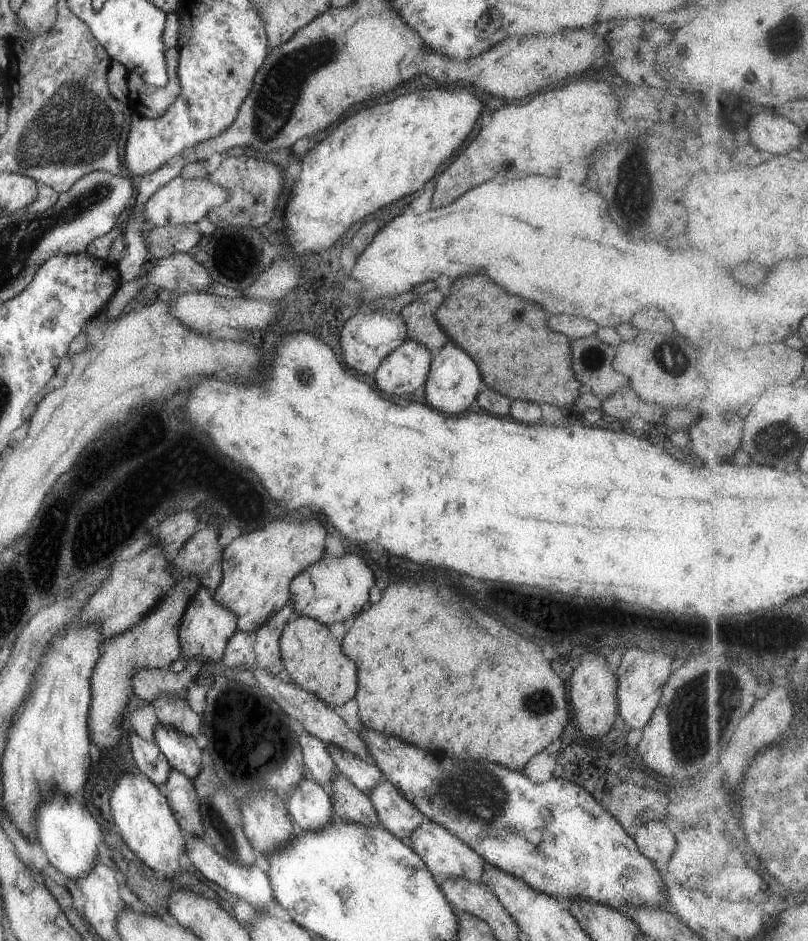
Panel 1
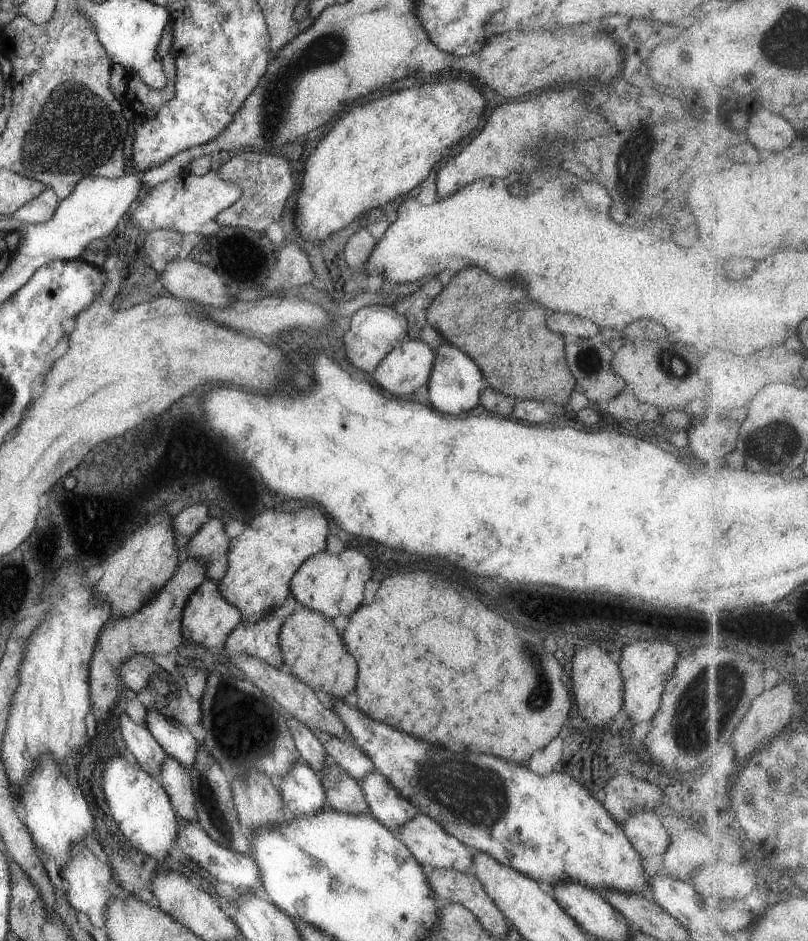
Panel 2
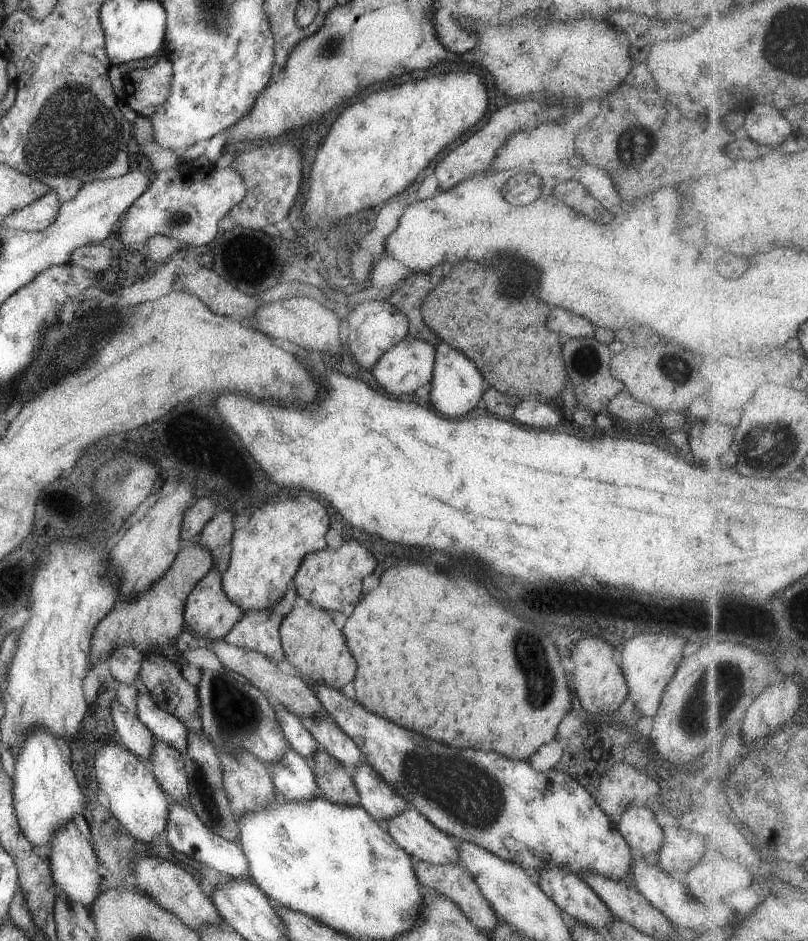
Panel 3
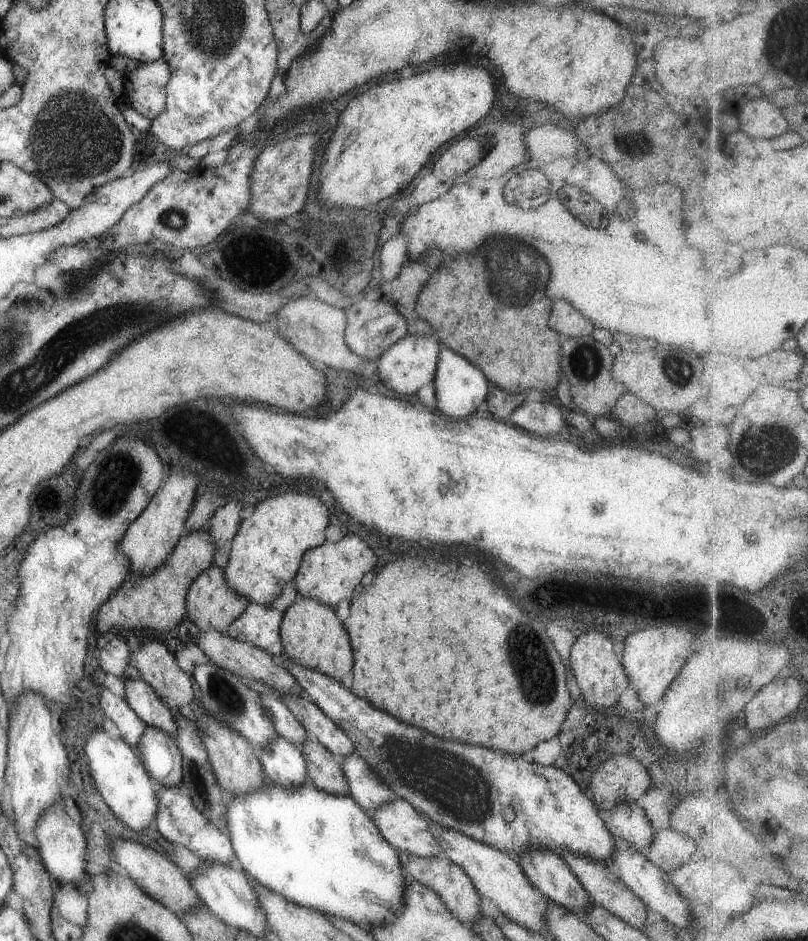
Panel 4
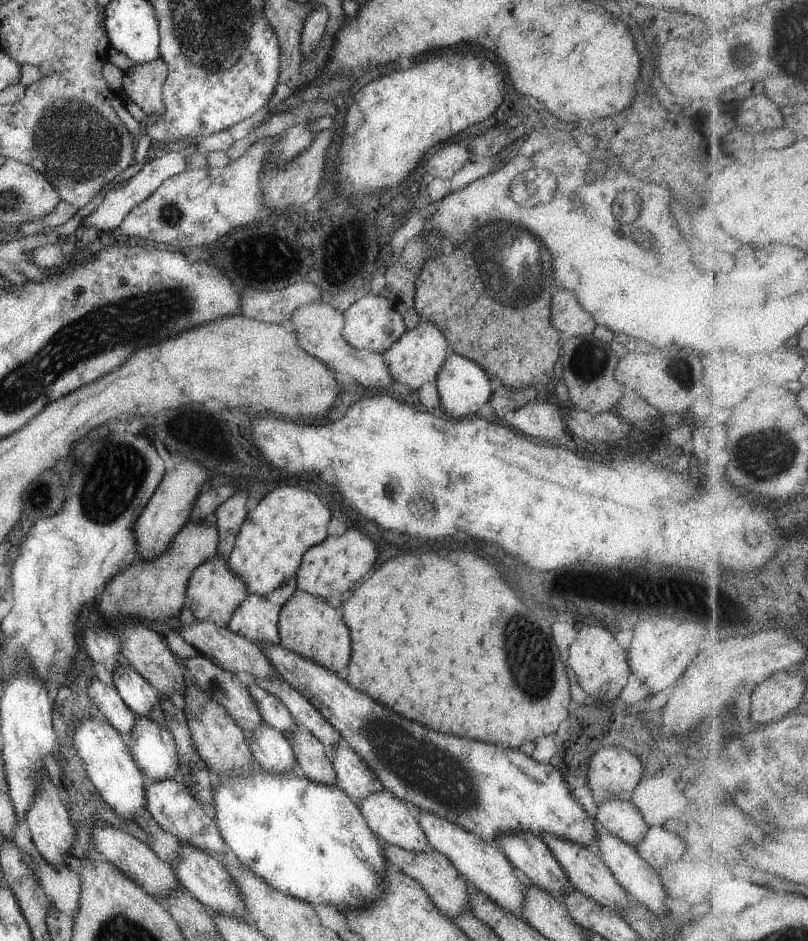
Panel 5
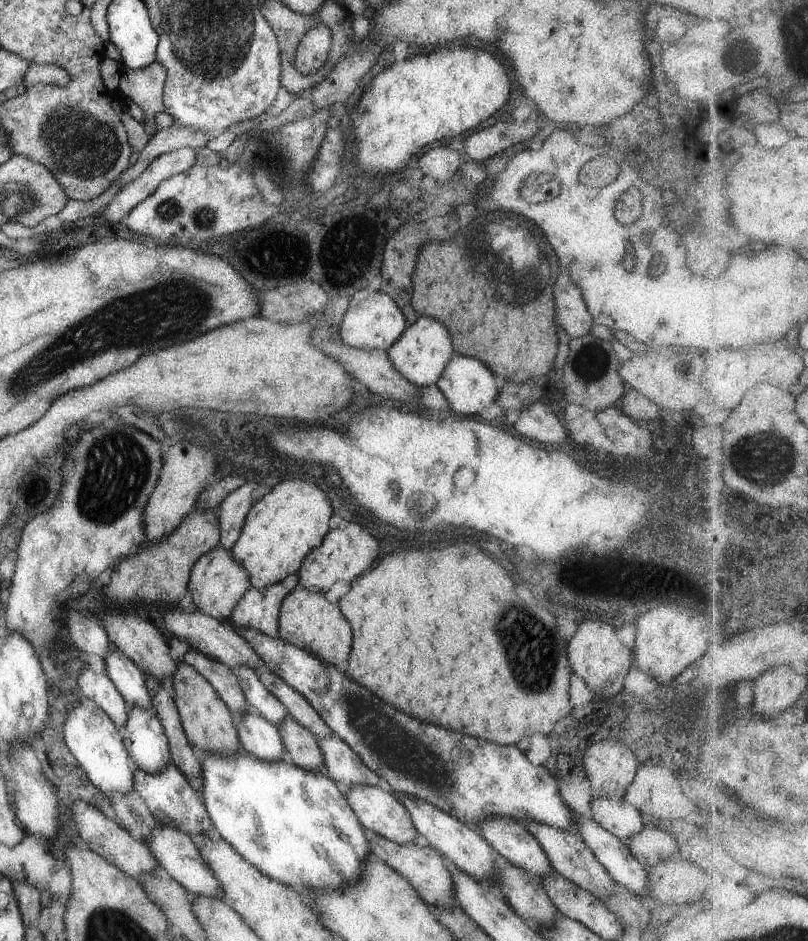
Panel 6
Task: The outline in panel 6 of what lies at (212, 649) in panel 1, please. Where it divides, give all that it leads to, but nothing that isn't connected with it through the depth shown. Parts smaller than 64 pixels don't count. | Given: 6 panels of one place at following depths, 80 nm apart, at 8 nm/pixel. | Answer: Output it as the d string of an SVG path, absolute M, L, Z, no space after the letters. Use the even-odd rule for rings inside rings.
M217 545L195 560L191 566L187 589L191 592L192 604L196 610L206 616L228 621L233 606L239 602L249 586L249 574L233 560L231 550L225 550L223 546Z

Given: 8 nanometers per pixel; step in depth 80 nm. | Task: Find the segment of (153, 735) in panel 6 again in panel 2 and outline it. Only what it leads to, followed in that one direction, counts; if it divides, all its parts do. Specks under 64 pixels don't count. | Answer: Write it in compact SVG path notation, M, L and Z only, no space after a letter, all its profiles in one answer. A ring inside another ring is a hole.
M165 757L157 776L159 786L168 796L172 811L177 819L185 822L196 820L192 788L188 770L173 757Z

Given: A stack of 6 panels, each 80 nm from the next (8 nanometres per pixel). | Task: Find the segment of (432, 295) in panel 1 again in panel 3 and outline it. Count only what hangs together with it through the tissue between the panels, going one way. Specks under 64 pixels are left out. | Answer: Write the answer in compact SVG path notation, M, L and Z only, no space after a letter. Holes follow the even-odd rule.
M441 264L428 271L409 271L401 288L393 292L386 301L406 316L409 325L406 332L408 337L427 341L434 347L441 340L423 322L420 306L441 277Z

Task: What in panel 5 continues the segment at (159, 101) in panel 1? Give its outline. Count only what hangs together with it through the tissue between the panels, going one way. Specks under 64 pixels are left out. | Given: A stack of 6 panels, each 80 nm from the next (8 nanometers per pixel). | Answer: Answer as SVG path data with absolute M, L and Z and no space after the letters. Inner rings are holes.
M157 58L152 62L136 64L122 71L122 90L129 102L134 102L147 116L164 112L162 87L168 70Z

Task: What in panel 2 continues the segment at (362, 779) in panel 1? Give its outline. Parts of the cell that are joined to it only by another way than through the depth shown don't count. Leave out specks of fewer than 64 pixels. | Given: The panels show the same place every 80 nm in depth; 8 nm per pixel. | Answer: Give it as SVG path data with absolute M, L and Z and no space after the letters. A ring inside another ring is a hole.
M313 731L319 742L324 746L327 756L334 758L335 762L352 776L357 782L372 772L376 772L372 762L357 747L352 740L339 740L327 733Z

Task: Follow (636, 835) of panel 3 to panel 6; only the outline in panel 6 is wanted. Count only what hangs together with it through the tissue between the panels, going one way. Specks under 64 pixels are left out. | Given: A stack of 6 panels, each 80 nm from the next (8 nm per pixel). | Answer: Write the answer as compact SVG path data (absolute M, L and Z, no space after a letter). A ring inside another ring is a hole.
M591 798L589 802L592 819L604 830L621 840L637 834L642 824L639 812L627 802L617 798Z

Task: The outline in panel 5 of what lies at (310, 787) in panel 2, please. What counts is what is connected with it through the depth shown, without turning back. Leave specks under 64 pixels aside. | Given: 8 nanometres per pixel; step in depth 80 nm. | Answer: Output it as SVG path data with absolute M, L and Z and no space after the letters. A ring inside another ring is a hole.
M263 720L251 730L251 736L246 739L249 752L251 752L252 759L256 761L263 770L267 772L281 772L292 771L293 754L291 746L289 746L288 739L284 737L281 732L274 730L271 726L267 726Z

